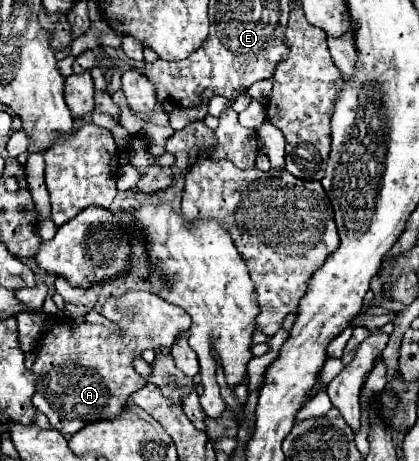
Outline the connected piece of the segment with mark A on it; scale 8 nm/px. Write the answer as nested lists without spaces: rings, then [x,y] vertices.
[[[129,291],[119,299],[109,299],[103,307],[103,315],[115,321],[121,327],[121,333],[107,329],[105,325],[69,325],[59,331],[49,331],[39,339],[39,353],[33,365],[33,371],[39,373],[37,391],[33,395],[33,405],[47,415],[53,429],[61,435],[73,435],[83,429],[87,423],[115,417],[123,411],[123,405],[137,389],[145,387],[147,381],[133,369],[133,357],[141,355],[145,349],[159,351],[161,347],[171,347],[179,331],[187,331],[191,327],[191,317],[177,305],[163,301],[159,295],[149,291]]]

